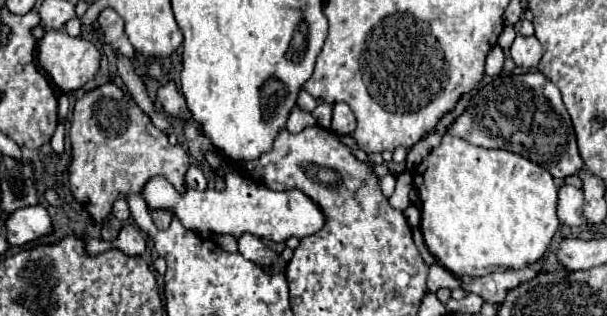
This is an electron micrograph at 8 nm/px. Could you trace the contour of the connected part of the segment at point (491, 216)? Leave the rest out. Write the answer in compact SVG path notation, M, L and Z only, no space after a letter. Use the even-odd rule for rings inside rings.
M442 136L442 142L440 146L436 146L422 162L420 166L414 170L414 188L422 200L422 234L424 234L424 242L430 250L430 254L436 258L436 262L440 266L444 266L446 270L450 270L454 276L484 276L484 274L490 274L490 272L496 272L496 270L518 270L518 268L524 268L528 264L534 264L538 258L544 256L552 236L556 234L558 226L560 226L560 220L556 216L556 200L558 200L558 188L554 184L554 178L550 176L548 170L544 170L542 166L538 164L532 164L530 160L522 158L520 154L514 154L514 152L508 152L508 150L488 150L488 148L480 148L480 146L474 146L474 144L468 144L466 140L462 138L456 138L456 136Z

